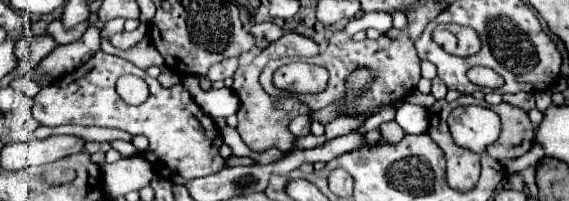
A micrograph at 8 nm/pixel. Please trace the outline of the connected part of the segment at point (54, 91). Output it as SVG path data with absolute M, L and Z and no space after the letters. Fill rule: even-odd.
M98 50L86 64L82 64L74 72L58 78L46 88L40 88L34 98L32 114L42 126L106 126L126 130L132 136L144 134L150 140L144 158L156 168L162 178L170 180L172 184L184 184L192 178L210 176L226 166L226 160L220 156L220 146L224 144L224 140L216 122L200 110L200 106L182 84L162 88L156 78L150 78L146 74L146 70L134 66L130 60L106 54L102 50ZM122 74L136 74L146 80L150 96L144 104L130 106L118 96L116 80Z

